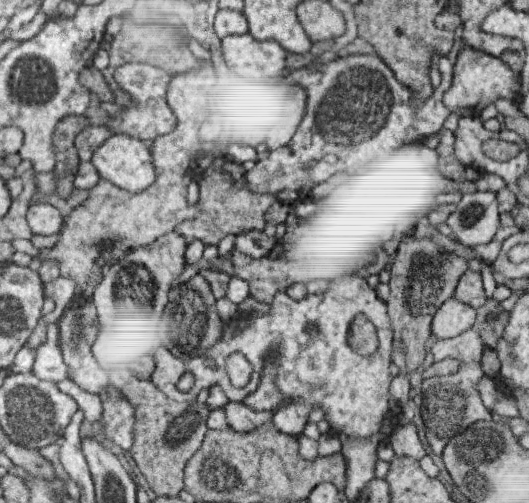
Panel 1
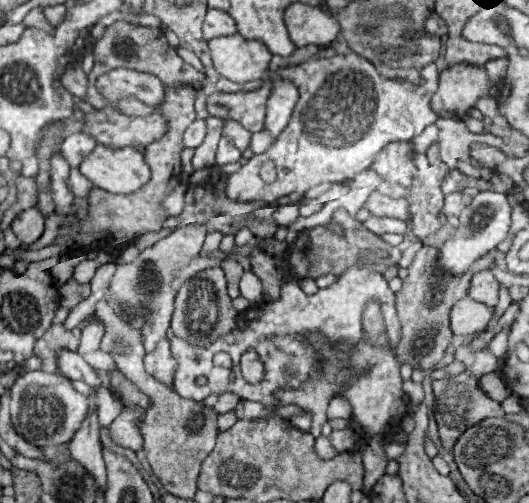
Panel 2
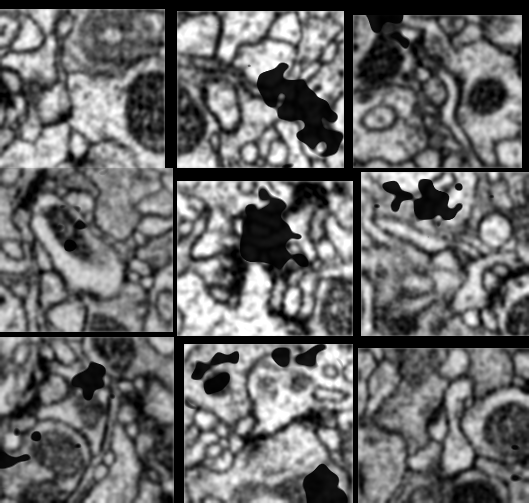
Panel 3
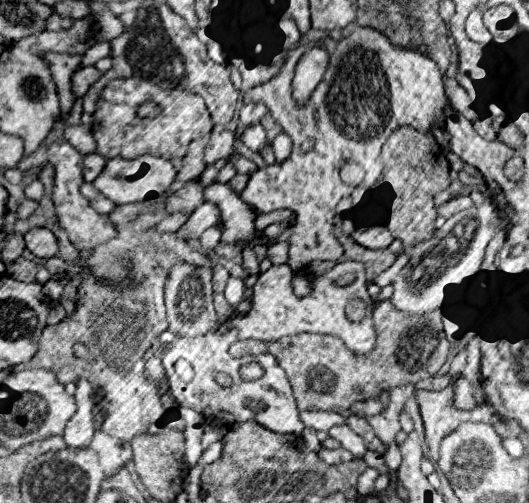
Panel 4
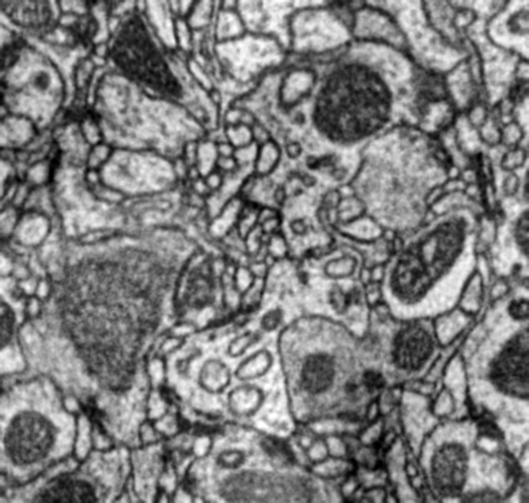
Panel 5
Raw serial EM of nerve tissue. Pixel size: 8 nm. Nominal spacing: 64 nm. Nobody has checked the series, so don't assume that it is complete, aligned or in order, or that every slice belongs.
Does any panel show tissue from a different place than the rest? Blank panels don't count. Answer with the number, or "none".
none

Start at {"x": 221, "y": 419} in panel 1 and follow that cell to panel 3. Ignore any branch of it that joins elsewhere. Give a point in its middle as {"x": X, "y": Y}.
{"x": 330, "y": 437}

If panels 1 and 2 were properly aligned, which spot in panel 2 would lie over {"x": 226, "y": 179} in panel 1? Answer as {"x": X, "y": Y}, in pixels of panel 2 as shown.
{"x": 212, "y": 182}

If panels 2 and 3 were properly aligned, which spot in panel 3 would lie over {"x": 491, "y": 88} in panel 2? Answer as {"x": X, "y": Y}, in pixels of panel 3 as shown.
{"x": 11, "y": 93}

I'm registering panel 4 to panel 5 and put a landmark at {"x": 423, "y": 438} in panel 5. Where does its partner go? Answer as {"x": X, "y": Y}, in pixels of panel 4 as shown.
{"x": 439, "y": 438}

